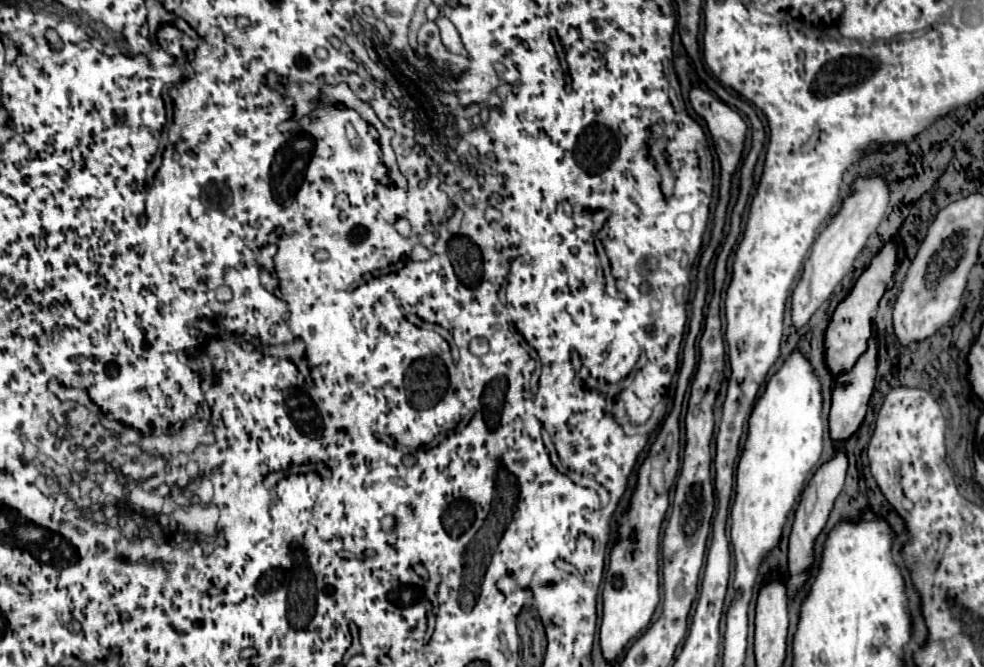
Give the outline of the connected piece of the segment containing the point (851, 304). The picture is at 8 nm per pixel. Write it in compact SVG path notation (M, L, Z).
M891 241L885 245L885 249L871 261L871 265L865 269L865 273L857 279L853 291L839 303L839 307L833 313L833 319L825 333L827 367L833 377L839 375L839 371L843 371L843 367L851 367L851 363L855 363L855 359L859 359L859 355L863 353L863 347L867 347L867 335L871 335L871 317L875 317L879 299L883 297L887 283L895 275L895 267L897 267L895 247L897 247L897 241Z

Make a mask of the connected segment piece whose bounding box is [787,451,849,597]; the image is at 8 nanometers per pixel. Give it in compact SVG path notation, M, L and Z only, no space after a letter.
M835 451L835 455L815 471L815 475L811 477L811 481L807 483L807 487L801 493L801 501L795 509L793 529L791 529L791 537L789 537L789 583L787 583L789 597L793 597L795 591L809 577L809 567L813 563L813 543L815 543L817 535L821 533L821 529L825 527L829 511L833 509L833 503L843 489L843 481L847 475L847 463L849 461L847 461L845 451Z

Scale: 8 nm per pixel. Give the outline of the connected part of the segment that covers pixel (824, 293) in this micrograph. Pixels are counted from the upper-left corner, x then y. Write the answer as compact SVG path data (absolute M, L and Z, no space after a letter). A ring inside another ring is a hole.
M871 177L871 179L857 179L853 185L853 195L845 199L837 217L821 231L817 241L813 243L811 257L805 263L803 275L799 285L793 291L793 313L791 319L797 327L803 327L811 315L821 307L823 301L829 299L837 283L853 269L855 257L861 253L869 235L877 229L879 221L885 215L889 203L889 189L885 177Z

